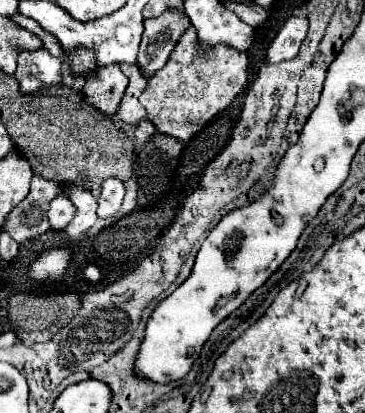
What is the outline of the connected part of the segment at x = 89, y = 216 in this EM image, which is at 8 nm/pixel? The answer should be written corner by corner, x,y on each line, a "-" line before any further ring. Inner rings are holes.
68,186
64,192
72,198
72,204
76,208
76,218
66,226
66,234
68,234
70,242
76,244
98,220
98,216
96,216
96,198
88,190
78,188
78,186
72,186
72,188

